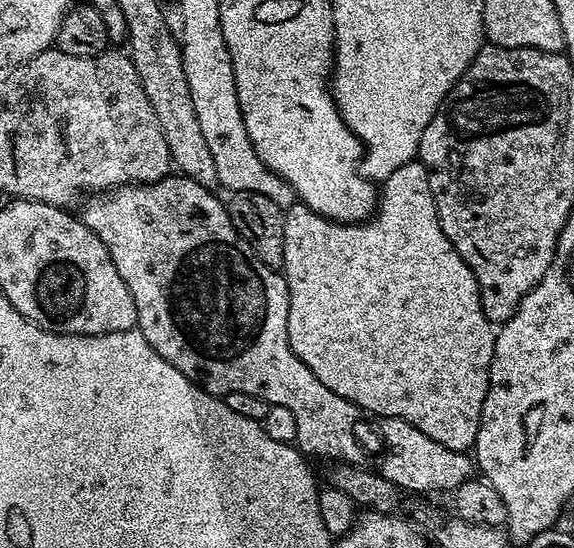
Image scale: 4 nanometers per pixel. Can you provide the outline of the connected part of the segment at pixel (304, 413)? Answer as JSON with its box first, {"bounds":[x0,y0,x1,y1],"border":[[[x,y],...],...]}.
{"bounds":[80,174,363,465],"border":[[[171,174],[162,180],[157,180],[155,184],[131,184],[124,188],[112,188],[109,192],[91,195],[81,205],[83,208],[82,212],[80,211],[80,219],[84,226],[88,226],[88,230],[96,234],[96,238],[100,238],[100,242],[104,242],[112,258],[112,266],[116,266],[120,278],[124,278],[124,286],[128,286],[132,294],[132,302],[136,302],[137,331],[144,334],[148,346],[152,346],[152,350],[156,350],[156,354],[160,354],[164,362],[176,366],[180,374],[187,376],[194,384],[199,384],[205,392],[210,392],[219,398],[225,398],[233,392],[256,394],[256,398],[264,402],[285,406],[291,412],[292,418],[296,418],[294,444],[303,456],[307,458],[315,456],[318,460],[330,460],[329,462],[340,464],[361,465],[363,463],[362,448],[358,445],[357,438],[354,437],[354,423],[357,422],[358,416],[360,417],[360,409],[352,402],[340,398],[340,394],[332,394],[332,390],[328,390],[328,386],[324,386],[324,382],[320,382],[320,378],[316,378],[316,374],[312,374],[312,370],[308,370],[308,366],[300,362],[288,338],[288,286],[285,276],[281,271],[264,266],[264,262],[260,262],[260,258],[252,254],[252,246],[248,246],[248,242],[244,242],[244,238],[236,234],[232,226],[232,218],[228,218],[226,213],[225,203],[221,199],[218,201],[213,196],[214,194],[211,189],[200,186],[200,182],[192,178],[181,174]]]}

